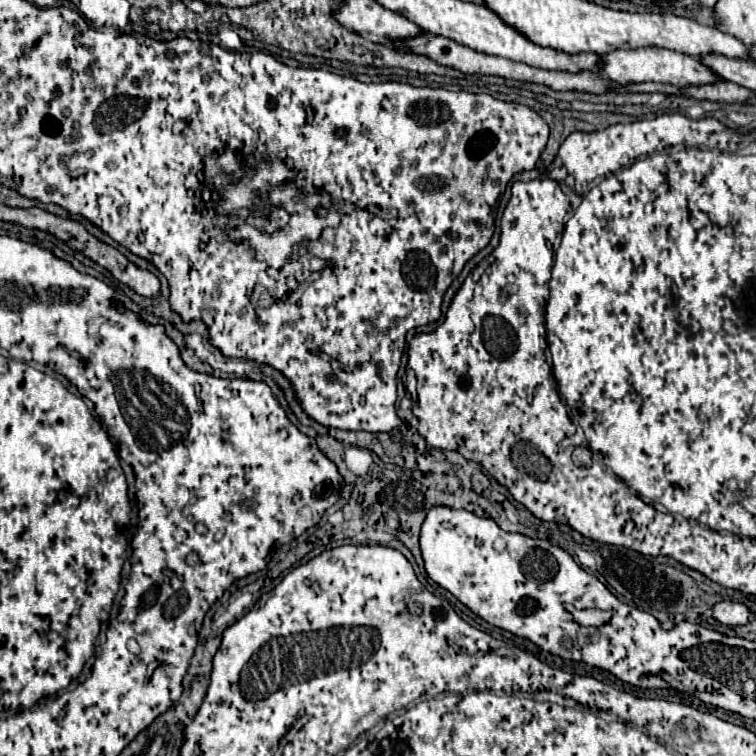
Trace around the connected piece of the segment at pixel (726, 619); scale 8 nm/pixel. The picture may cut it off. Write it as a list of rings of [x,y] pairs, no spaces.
[[[721,600],[721,602],[713,604],[711,616],[713,616],[717,622],[725,624],[725,626],[741,626],[741,624],[747,624],[747,622],[749,622],[751,610],[749,610],[749,606],[745,606],[745,604],[741,604],[741,602]]]

